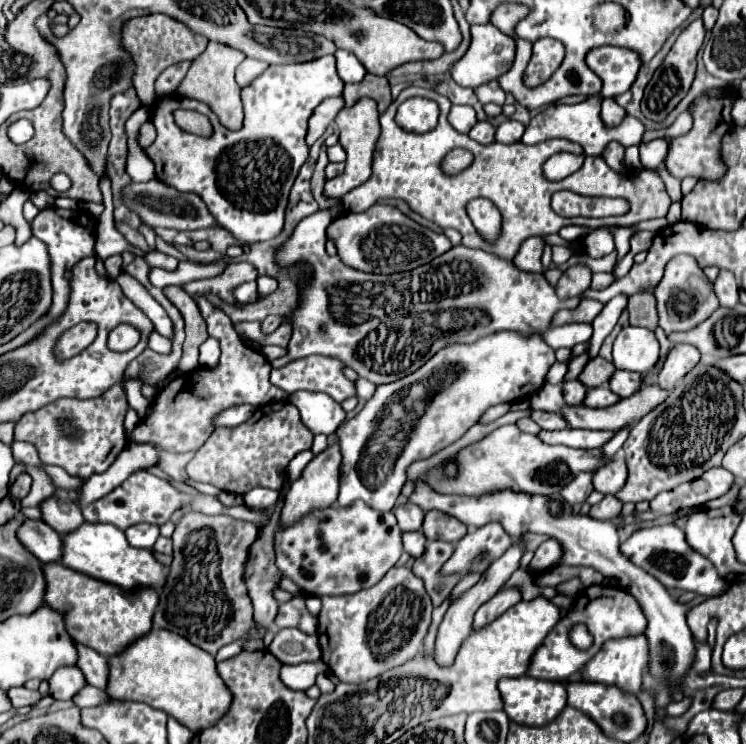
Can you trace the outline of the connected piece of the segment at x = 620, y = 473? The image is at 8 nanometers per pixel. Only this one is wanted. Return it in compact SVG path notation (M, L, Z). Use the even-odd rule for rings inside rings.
M617 454L611 460L611 464L605 464L603 468L599 468L599 472L595 472L593 486L601 494L617 494L623 488L625 480L627 480L625 456L623 454Z

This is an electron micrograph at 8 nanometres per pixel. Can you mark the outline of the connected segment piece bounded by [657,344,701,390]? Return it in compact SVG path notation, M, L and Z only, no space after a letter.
M677 344L671 354L667 356L667 362L663 370L657 376L659 388L671 390L697 362L699 362L699 350L691 344Z

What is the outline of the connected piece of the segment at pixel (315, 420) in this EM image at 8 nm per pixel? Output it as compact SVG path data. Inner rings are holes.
M293 392L287 398L301 412L303 424L313 434L333 434L345 420L345 410L331 396L311 394L311 392Z

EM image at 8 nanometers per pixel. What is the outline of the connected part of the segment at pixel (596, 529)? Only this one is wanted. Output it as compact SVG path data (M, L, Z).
M417 484L415 492L409 496L409 500L413 504L417 504L419 508L427 510L441 510L445 514L455 516L457 520L461 520L463 524L467 524L469 528L479 528L487 522L499 522L501 526L531 526L531 528L563 528L563 558L559 564L565 566L591 566L595 570L599 570L603 576L617 576L619 584L623 590L627 590L629 594L635 596L637 604L643 608L645 616L647 616L647 644L649 644L649 672L659 680L659 682L667 682L671 686L671 700L681 700L683 698L683 676L687 676L693 660L695 660L695 642L693 642L693 634L685 622L685 612L689 608L683 608L683 604L675 602L669 594L669 590L659 584L659 580L655 580L651 574L647 574L645 570L641 570L639 566L631 564L621 552L619 552L619 536L615 526L609 520L595 520L589 514L579 514L573 512L573 506L563 502L561 494L555 496L527 496L527 494L513 494L509 490L503 492L495 492L491 496L479 496L479 498L471 498L471 496L445 496L439 494L435 490L431 490L427 484Z

